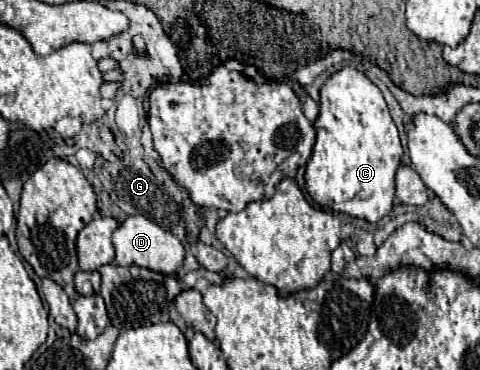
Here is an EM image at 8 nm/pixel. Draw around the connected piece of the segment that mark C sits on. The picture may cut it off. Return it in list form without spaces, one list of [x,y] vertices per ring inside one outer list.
[[[343,67],[323,83],[319,91],[319,115],[313,127],[317,131],[317,139],[313,145],[311,161],[307,163],[307,171],[305,171],[307,193],[311,195],[311,199],[323,209],[341,211],[351,217],[377,223],[393,207],[395,171],[403,155],[399,133],[389,115],[383,93],[355,67]]]

